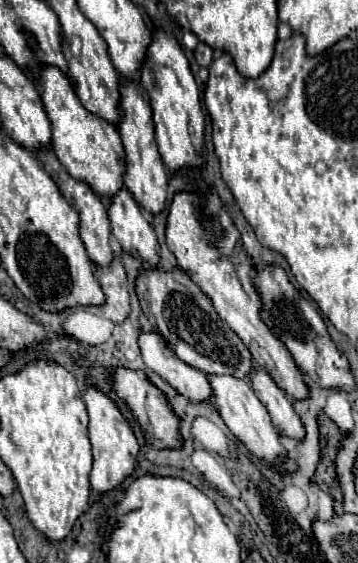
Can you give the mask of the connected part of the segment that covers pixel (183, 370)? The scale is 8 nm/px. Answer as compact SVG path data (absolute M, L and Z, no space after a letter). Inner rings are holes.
M140 329L138 345L140 345L146 367L150 371L158 373L166 383L170 383L184 397L188 397L190 401L210 399L212 389L210 389L208 377L202 371L198 371L198 369L186 365L182 359L178 359L160 333Z

